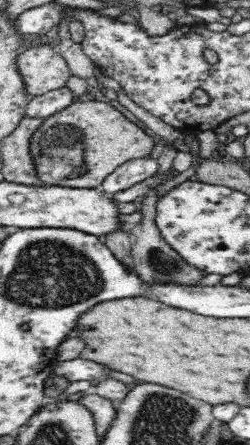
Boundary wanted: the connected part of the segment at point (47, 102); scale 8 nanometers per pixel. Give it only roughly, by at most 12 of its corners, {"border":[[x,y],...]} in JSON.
{"border":[[64,85],[35,96],[25,116],[46,118],[70,106],[77,98]]}

